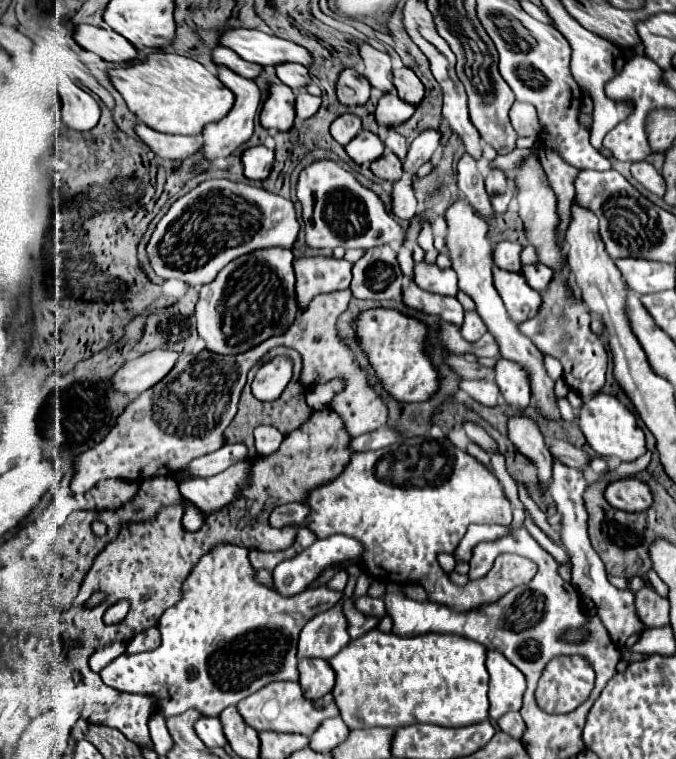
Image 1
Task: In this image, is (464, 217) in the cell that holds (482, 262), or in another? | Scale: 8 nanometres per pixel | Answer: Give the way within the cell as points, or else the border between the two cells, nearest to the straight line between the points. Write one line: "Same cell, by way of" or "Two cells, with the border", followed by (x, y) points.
Same cell, by way of (472, 240)

